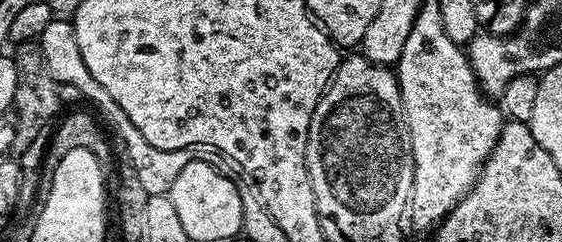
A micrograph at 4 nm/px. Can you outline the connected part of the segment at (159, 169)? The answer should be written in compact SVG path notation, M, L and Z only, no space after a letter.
M69 20L50 21L48 27L44 27L40 44L44 63L48 63L48 71L52 75L52 79L58 84L72 83L73 86L77 86L77 89L82 92L83 98L87 102L90 100L106 116L107 123L114 128L115 135L122 140L122 145L126 148L125 160L132 163L132 167L136 171L136 179L140 179L144 191L152 197L169 194L172 183L176 183L176 175L180 175L180 171L184 171L184 167L188 167L190 161L199 160L199 150L192 148L164 151L152 147L152 143L148 143L148 139L144 139L144 135L140 135L140 131L136 131L136 123L132 123L132 119L128 119L128 115L124 115L124 111L120 111L120 103L116 103L116 99L112 99L112 95L108 95L108 91L104 91L104 87L100 87L100 83L96 83L96 79L92 79L92 71L88 71L88 67L80 55L80 47L76 47L74 26Z

